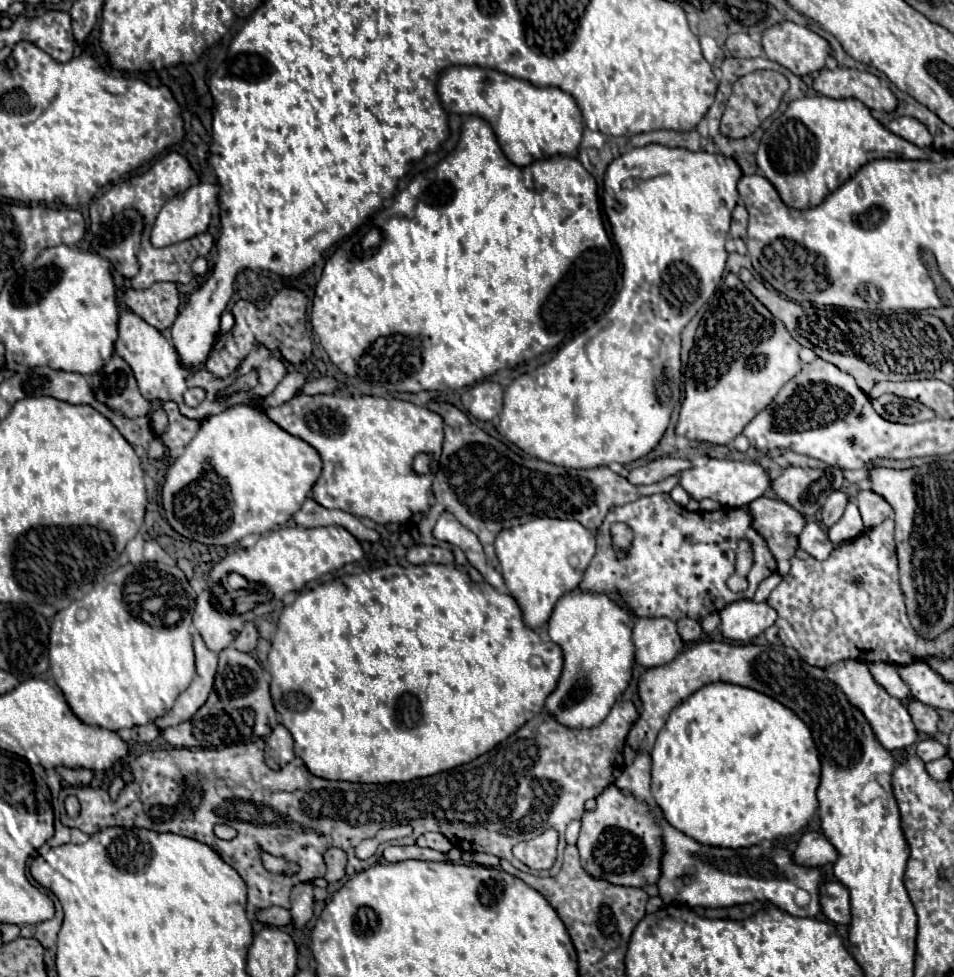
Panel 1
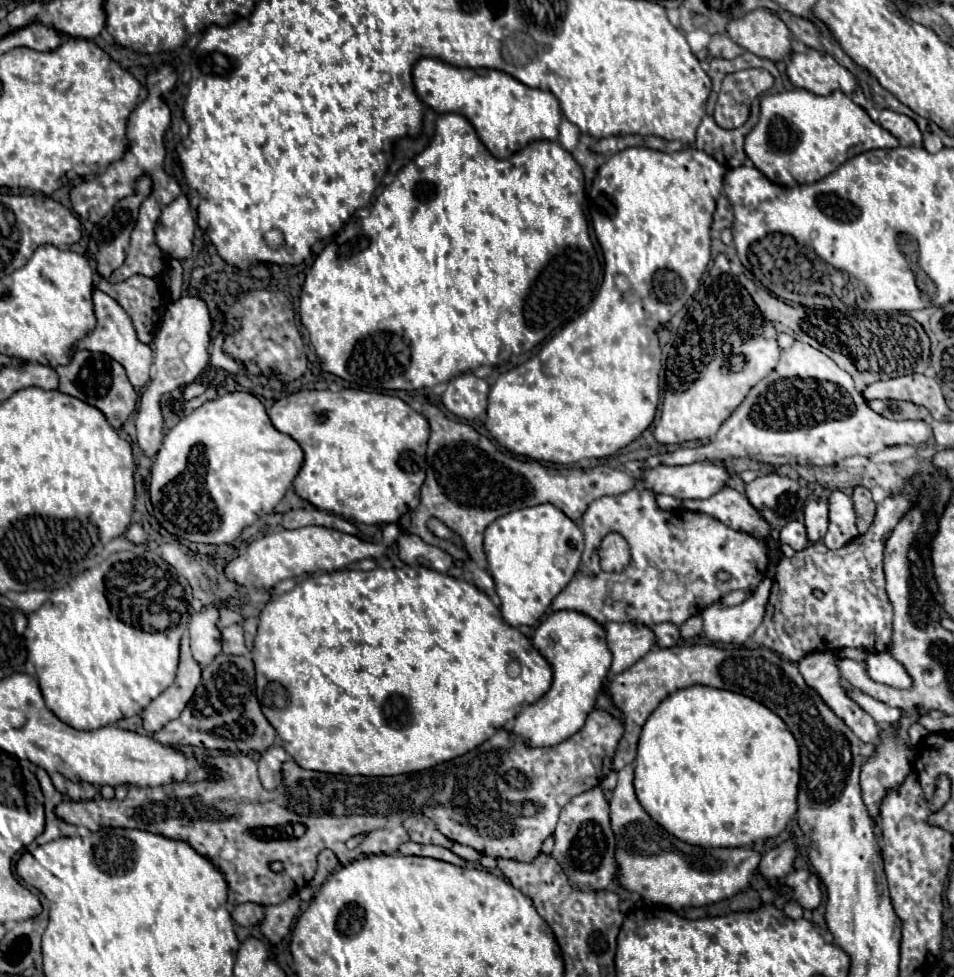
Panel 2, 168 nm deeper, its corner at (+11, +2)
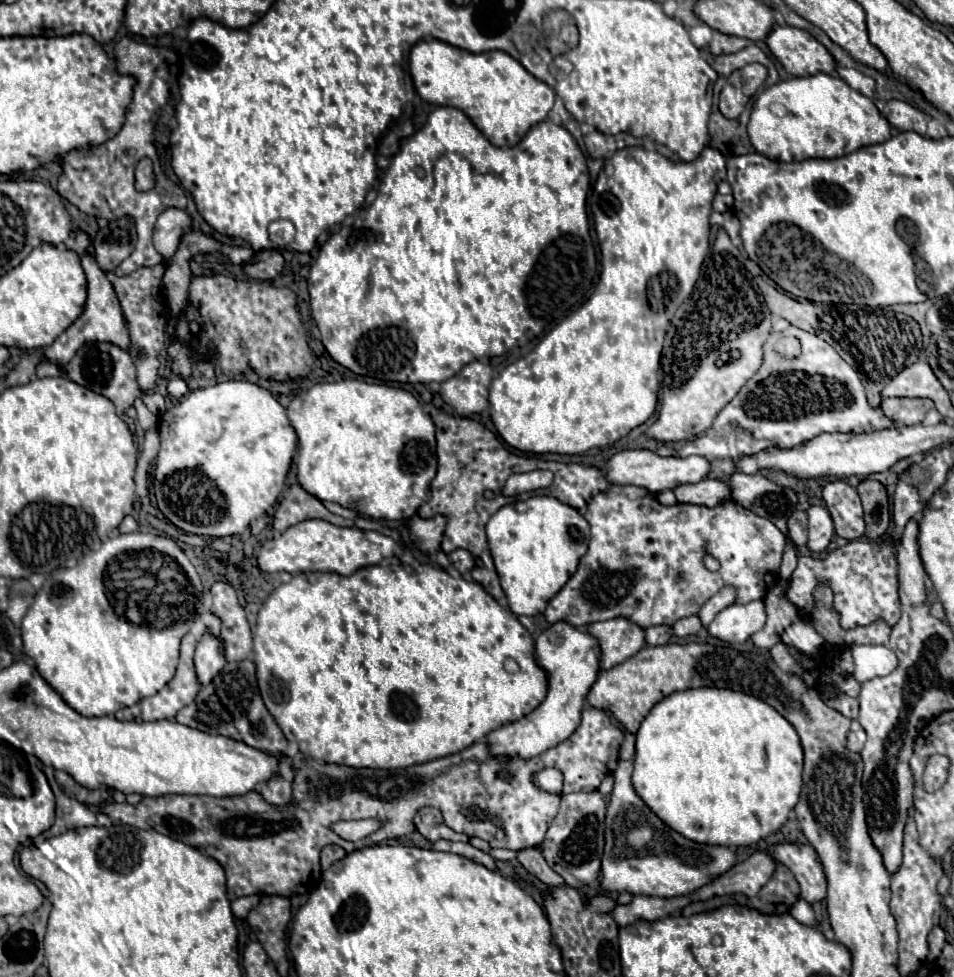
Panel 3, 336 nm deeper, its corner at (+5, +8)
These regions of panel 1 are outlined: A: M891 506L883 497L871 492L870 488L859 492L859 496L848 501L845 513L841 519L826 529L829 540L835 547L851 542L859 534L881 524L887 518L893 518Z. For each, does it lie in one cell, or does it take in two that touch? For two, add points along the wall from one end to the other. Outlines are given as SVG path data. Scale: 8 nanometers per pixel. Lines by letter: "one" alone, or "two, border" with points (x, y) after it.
A: two, border (854, 499), (859, 514), (865, 528)

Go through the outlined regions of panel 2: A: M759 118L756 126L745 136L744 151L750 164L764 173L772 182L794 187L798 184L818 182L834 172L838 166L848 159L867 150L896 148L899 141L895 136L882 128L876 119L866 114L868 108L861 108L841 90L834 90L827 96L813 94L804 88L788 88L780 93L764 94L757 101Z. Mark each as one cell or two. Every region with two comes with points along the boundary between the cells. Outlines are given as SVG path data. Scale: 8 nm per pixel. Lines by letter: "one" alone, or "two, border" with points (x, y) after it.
A: one

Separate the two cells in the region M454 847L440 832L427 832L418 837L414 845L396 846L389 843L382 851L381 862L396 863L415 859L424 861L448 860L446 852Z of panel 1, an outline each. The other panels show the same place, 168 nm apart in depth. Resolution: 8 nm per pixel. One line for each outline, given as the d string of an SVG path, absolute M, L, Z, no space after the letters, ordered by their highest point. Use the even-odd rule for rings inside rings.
M427 832L418 837L416 844L417 846L432 848L441 853L449 852L449 850L454 848L451 845L451 841L447 840L447 837L440 832Z
M389 843L382 851L381 862L396 863L404 860L415 859L424 861L448 860L446 853L436 852L432 848L414 845L396 846Z

